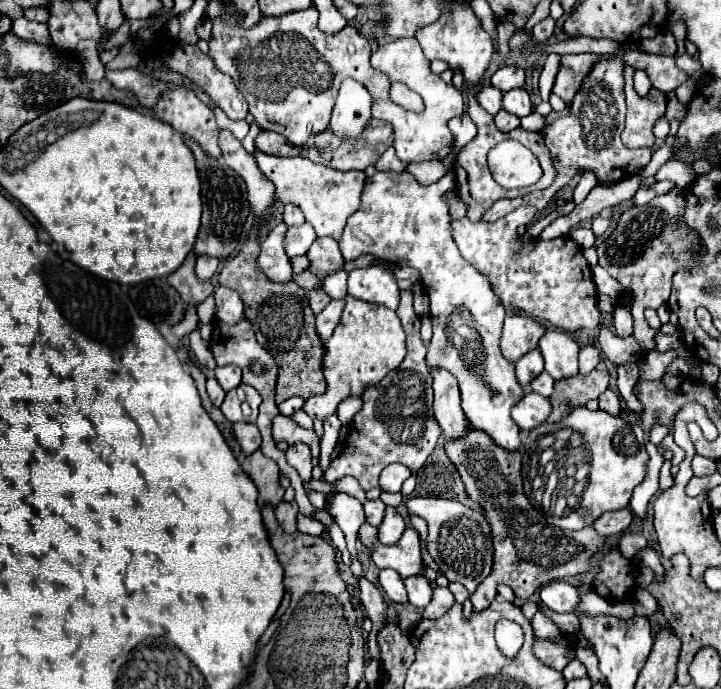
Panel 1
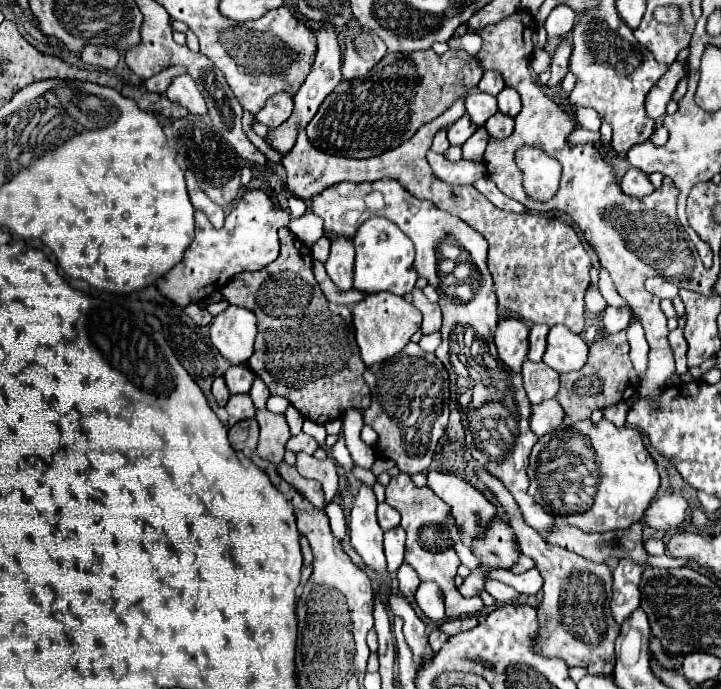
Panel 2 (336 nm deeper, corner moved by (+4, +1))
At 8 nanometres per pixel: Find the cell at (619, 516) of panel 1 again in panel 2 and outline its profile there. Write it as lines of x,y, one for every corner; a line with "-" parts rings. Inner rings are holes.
668,494
668,496
660,496
656,498
650,508
644,514
644,520
648,526
656,528
656,530
674,530
680,528
688,516
688,502
684,496
680,494

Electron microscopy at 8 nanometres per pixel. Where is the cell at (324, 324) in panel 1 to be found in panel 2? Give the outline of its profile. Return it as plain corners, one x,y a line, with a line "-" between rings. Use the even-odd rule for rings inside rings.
330,234
330,256
326,260
328,276
340,290
350,290
352,270
354,270
352,238
342,238
342,234

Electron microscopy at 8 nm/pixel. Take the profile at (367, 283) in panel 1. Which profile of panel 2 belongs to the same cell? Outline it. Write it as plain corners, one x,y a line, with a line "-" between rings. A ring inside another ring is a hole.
368,218
354,234
356,246
356,264
354,264
354,288
374,294
388,290
392,294
404,296
412,292
418,272
414,270
414,244
406,234
386,218

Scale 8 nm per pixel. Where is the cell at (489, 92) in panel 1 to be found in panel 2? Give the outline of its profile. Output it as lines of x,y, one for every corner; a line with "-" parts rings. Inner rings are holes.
472,90
464,102
466,102
466,114
476,126
482,126
492,114
498,112
496,98
480,90

